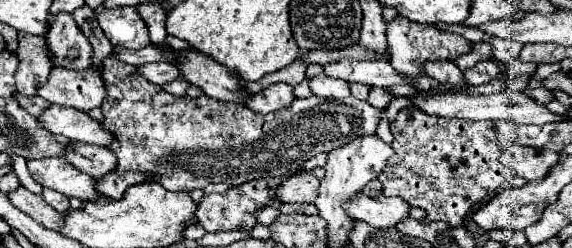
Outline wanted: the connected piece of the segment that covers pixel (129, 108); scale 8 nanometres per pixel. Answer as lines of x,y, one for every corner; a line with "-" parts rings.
113,58
103,60
103,80
109,90
107,100
101,106
105,116
103,128
115,134
115,142
109,146
109,150
117,154
119,162
115,172
97,180
97,190
103,196
113,199
120,199
129,186
147,180
155,180
163,184
167,190
191,192
195,188
205,188
211,182
239,186
255,178
283,176
295,172
303,166
303,162
321,152
331,152
333,148
339,148
341,144
347,144
357,136
375,134
383,114
379,108
371,106
369,102
361,102
353,96
345,100
321,100
319,96
311,96
295,100
289,108
261,116
259,112
243,108
243,104
235,102
221,102
207,96
173,96
165,92
161,86
143,78
135,66
121,64
121,60

